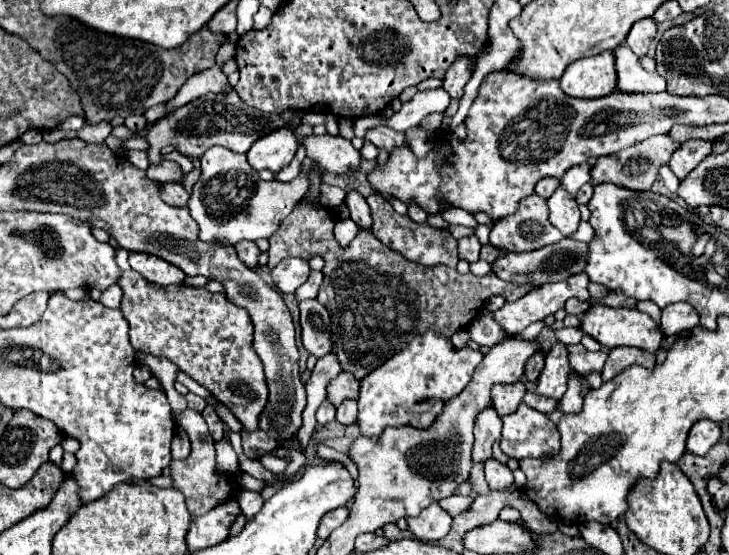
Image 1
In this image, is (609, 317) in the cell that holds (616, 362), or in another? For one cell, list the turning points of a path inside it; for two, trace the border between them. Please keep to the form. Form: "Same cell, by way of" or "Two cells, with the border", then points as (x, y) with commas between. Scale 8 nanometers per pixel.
Two cells, with the border (609, 351), (612, 351), (614, 348), (617, 347), (636, 347), (640, 350), (651, 352), (656, 355)

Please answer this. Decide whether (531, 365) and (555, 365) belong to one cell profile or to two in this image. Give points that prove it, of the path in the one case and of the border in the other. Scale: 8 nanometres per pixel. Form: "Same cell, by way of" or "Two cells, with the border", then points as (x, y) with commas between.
Two cells, with the border (532, 385), (537, 383), (538, 378), (540, 377), (542, 370), (544, 369), (545, 353)

